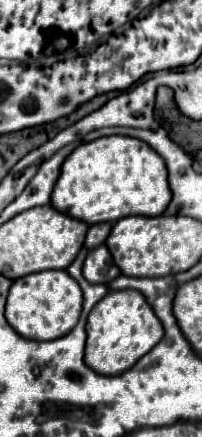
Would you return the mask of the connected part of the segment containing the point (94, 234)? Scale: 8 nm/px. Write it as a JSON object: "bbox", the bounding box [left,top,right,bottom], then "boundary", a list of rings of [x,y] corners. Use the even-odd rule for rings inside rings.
{"bbox":[84,223,112,249],"boundary":[[[96,223],[96,225],[92,225],[88,229],[88,235],[86,235],[86,243],[84,245],[88,249],[94,249],[94,247],[102,245],[106,241],[106,237],[110,235],[110,229],[112,229],[110,223]]]}

